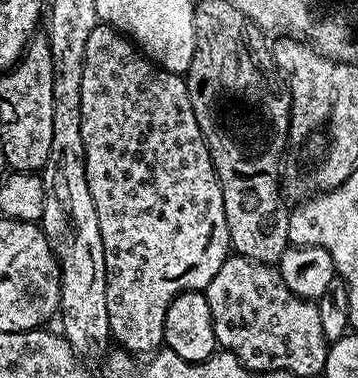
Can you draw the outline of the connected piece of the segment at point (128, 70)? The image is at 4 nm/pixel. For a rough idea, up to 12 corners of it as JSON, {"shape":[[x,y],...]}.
{"shape":[[106,24],[81,135],[110,337],[147,356],[229,257],[186,77]]}

